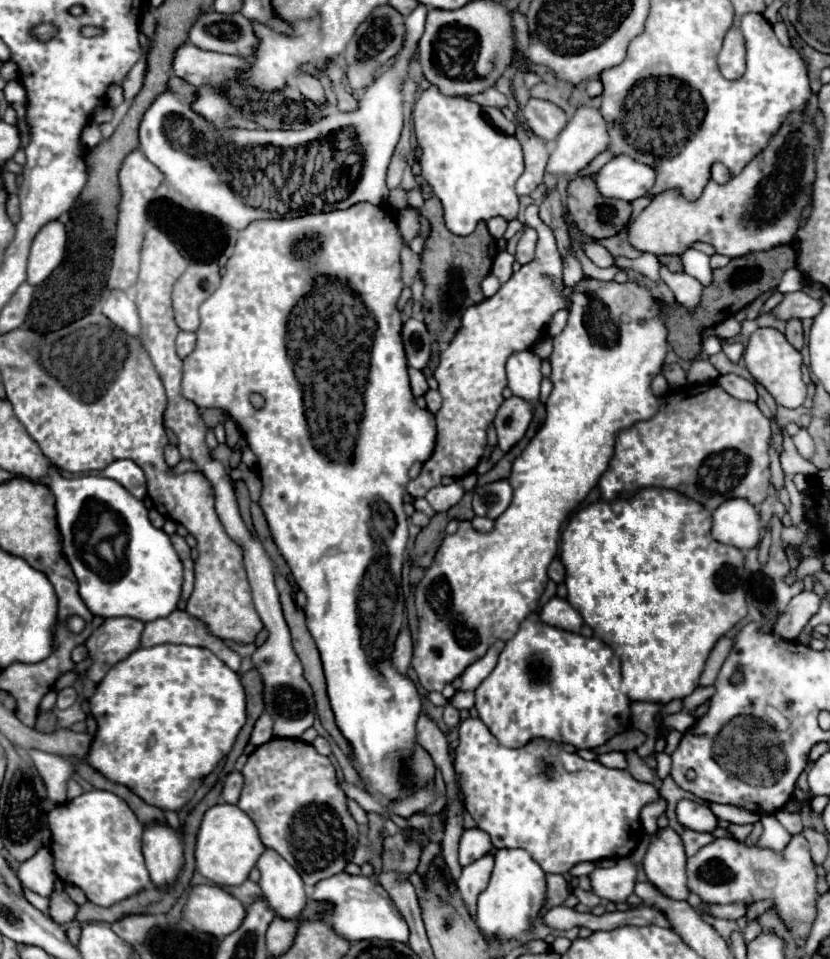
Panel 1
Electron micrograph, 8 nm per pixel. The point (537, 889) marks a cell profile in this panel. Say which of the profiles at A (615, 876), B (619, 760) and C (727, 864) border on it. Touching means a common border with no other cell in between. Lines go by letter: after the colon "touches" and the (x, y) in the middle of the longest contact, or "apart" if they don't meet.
A: apart
B: apart
C: apart

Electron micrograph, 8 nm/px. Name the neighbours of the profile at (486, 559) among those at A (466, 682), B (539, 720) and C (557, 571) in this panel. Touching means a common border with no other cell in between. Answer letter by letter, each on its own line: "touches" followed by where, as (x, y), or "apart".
A: touches (480, 657)
B: touches (519, 625)
C: touches (548, 567)

